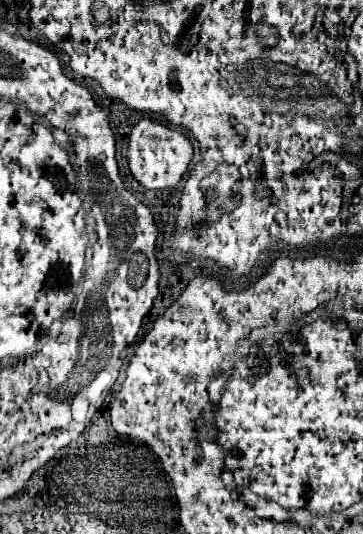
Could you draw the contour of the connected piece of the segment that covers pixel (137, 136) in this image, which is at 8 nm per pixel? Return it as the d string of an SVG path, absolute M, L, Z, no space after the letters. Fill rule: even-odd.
M141 119L131 131L129 153L127 153L129 169L131 175L147 189L175 187L187 173L191 157L193 157L193 145L181 131L175 131L173 127L155 123L151 119Z

